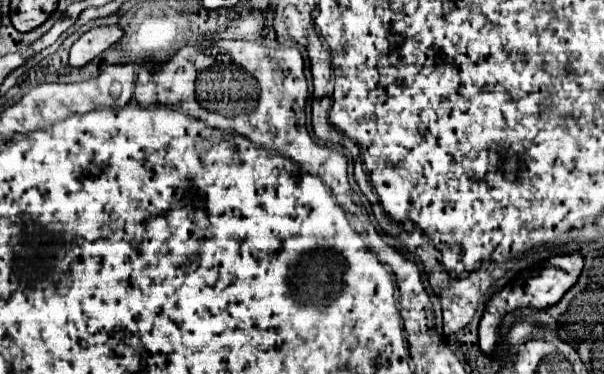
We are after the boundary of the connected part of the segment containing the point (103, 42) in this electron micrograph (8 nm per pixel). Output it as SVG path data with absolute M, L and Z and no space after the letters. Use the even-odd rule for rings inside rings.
M118 25L90 29L72 45L70 65L72 67L84 67L94 57L98 57L102 51L106 51L110 45L114 45L122 35L124 35L124 31Z

